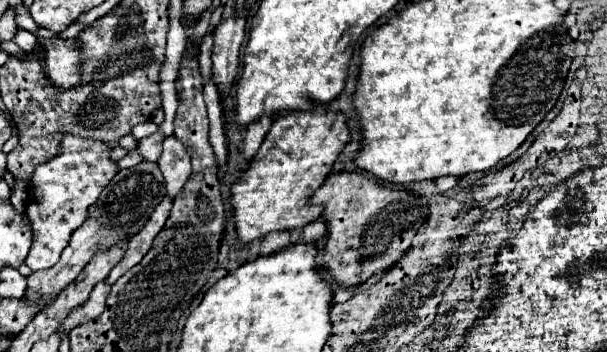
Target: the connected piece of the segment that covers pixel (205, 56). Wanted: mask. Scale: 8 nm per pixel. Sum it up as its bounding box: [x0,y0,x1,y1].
[199,34,213,86]

